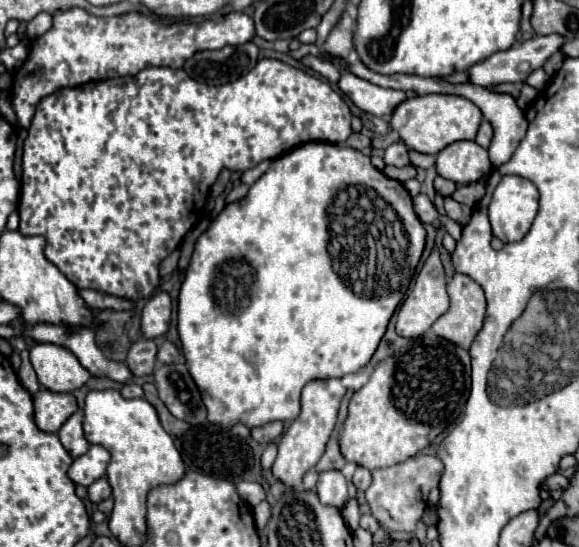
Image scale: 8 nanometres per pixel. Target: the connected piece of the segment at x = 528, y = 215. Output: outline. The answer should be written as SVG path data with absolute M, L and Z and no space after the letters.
M517 175L503 177L489 205L493 235L503 243L523 239L537 215L537 203L539 191L529 179Z

